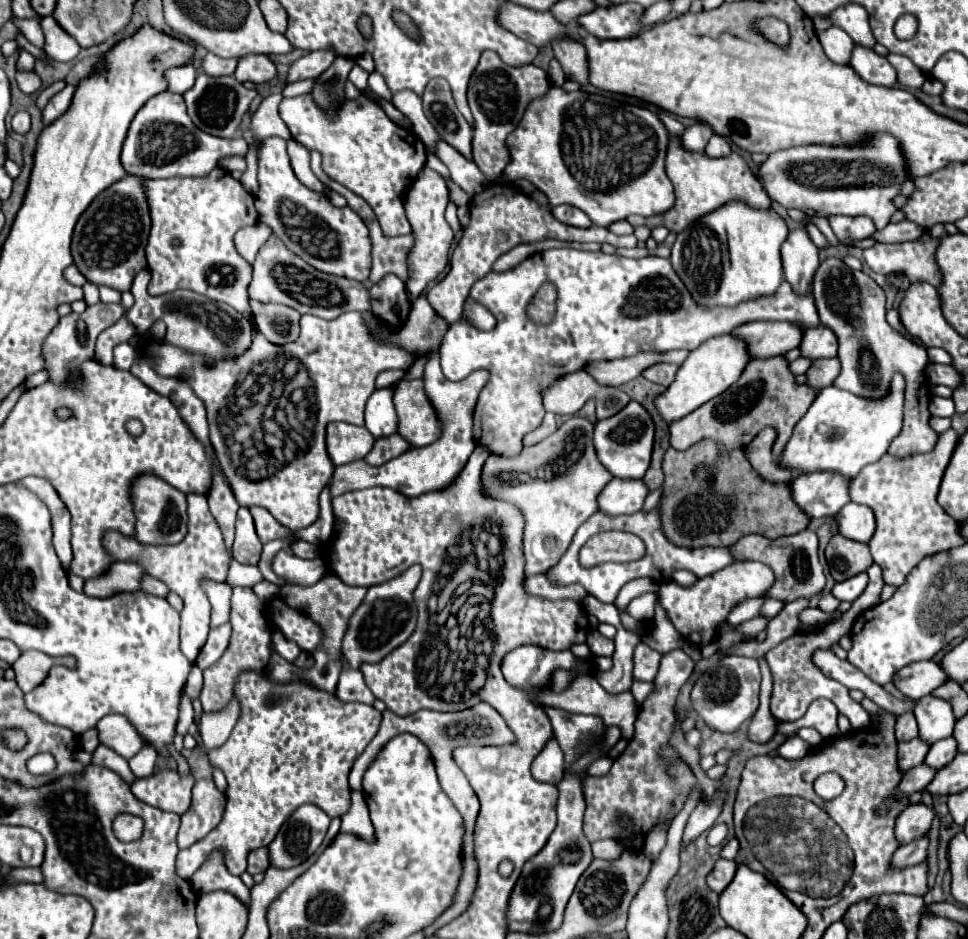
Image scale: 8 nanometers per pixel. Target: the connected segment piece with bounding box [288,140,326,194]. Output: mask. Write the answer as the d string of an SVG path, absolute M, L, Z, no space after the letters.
M288 140L288 152L290 152L290 164L292 164L298 180L302 184L306 184L306 188L324 194L326 192L324 184L310 170L310 152L304 146L300 146L296 140Z

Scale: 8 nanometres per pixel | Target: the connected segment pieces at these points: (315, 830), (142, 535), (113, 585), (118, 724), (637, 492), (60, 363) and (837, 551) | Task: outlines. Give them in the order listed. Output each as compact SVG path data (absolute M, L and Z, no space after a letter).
M314 804L300 806L280 828L268 846L274 868L294 868L306 862L322 844L330 818Z
M150 472L136 476L130 484L130 502L134 506L134 516L136 516L136 540L142 540L142 544L178 544L186 536L186 522L188 522L186 494L166 484L160 476L154 476Z
M112 562L106 574L86 580L84 594L106 598L118 592L134 592L140 588L140 578L144 570L136 562Z
M108 714L98 722L96 730L100 743L112 748L122 758L134 756L144 746L144 740L138 736L134 726L124 716Z
M612 478L610 484L606 484L606 488L598 494L598 512L606 516L640 512L646 494L648 488L642 480Z
M130 292L122 294L122 302L120 304L96 304L96 306L88 306L82 314L78 312L70 312L66 316L60 318L60 322L52 328L50 336L44 340L44 360L46 360L46 368L50 370L50 380L54 382L62 382L62 378L66 378L70 374L70 370L76 370L84 360L92 360L94 358L94 344L98 334L112 326L124 310L128 310L134 304L134 298Z
M840 534L830 538L826 546L826 560L836 582L844 582L846 578L864 572L872 564L872 556L866 544L848 540Z

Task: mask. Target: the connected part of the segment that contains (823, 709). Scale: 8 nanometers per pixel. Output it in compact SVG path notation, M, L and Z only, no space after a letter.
M820 698L820 700L814 700L808 708L808 712L796 720L796 722L790 722L790 724L782 724L780 726L780 732L784 734L792 734L796 732L798 728L802 726L810 726L810 728L816 728L820 734L824 736L830 736L830 738L836 738L840 736L840 730L838 730L838 724L836 724L836 708L830 700L826 698Z

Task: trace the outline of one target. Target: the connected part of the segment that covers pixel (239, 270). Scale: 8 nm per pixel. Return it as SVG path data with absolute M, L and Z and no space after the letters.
M220 166L202 178L144 180L144 194L150 206L150 218L152 218L152 228L150 228L148 246L146 246L148 270L152 274L148 292L152 296L158 296L174 288L190 288L208 298L228 302L232 308L240 310L242 314L250 310L248 286L250 286L250 276L252 276L252 264L244 260L238 254L238 250L234 248L234 234L240 228L252 226L258 222L258 212L254 208L254 196L246 192L246 188Z

